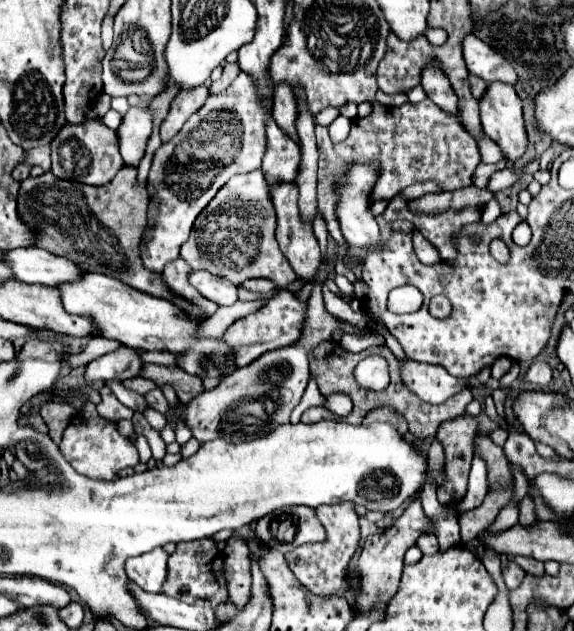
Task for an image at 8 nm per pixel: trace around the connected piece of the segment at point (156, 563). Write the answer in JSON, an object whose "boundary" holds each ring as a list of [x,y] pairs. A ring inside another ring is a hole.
{"boundary":[[[160,547],[126,561],[126,575],[148,593],[162,593],[168,575],[168,553]]]}

